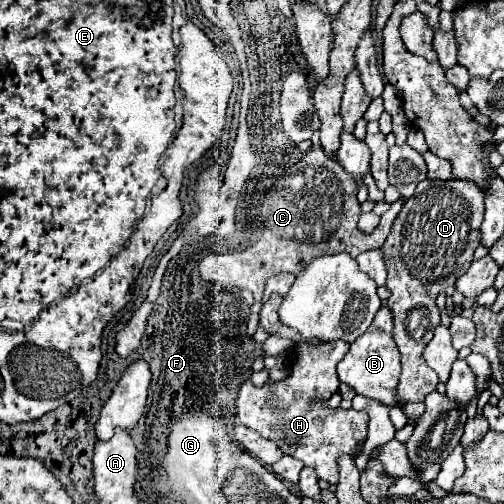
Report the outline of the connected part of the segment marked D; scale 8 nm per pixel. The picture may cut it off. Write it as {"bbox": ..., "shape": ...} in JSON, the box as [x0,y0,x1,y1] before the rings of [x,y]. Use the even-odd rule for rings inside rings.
{"bbox":[382,180,484,402],"shape":[[[422,180],[422,182],[416,186],[414,196],[404,202],[404,206],[402,206],[398,218],[394,220],[392,232],[390,232],[388,240],[384,242],[384,246],[382,246],[384,260],[386,260],[386,268],[388,268],[388,282],[386,282],[386,286],[388,286],[390,292],[392,292],[392,296],[388,298],[388,308],[394,312],[394,340],[396,340],[396,344],[398,344],[398,348],[400,348],[400,354],[402,354],[402,376],[400,376],[400,388],[398,388],[398,392],[400,392],[400,398],[402,398],[404,402],[424,402],[426,394],[432,392],[432,390],[436,390],[436,384],[438,384],[436,372],[426,366],[424,356],[422,356],[424,348],[428,346],[428,342],[430,342],[432,336],[434,336],[434,328],[440,324],[440,310],[438,310],[438,306],[436,306],[436,296],[438,296],[440,292],[444,292],[448,286],[452,286],[452,284],[470,268],[470,264],[472,264],[472,260],[474,260],[474,250],[476,250],[478,244],[480,244],[480,224],[482,224],[482,220],[484,220],[484,194],[480,192],[480,188],[476,188],[476,184],[464,182],[464,180],[446,180],[444,184],[440,184],[440,180]]]}

